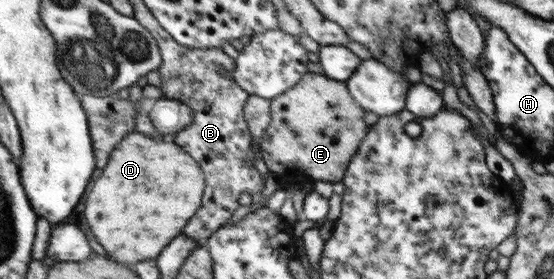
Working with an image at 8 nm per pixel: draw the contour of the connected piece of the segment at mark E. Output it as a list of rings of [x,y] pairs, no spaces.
[[[305,72],[293,87],[270,99],[269,125],[264,129],[259,143],[268,171],[275,175],[284,188],[315,181],[340,182],[348,161],[367,131],[362,118],[365,111],[361,111],[361,108],[343,83],[331,78],[325,79],[323,73]]]

